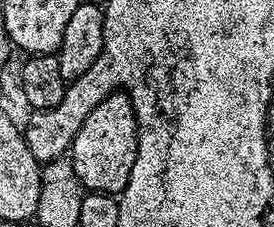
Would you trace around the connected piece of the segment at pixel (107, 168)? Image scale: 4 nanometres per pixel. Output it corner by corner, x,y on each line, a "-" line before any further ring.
116,93
105,97
93,113
85,117
77,137
71,143
69,158
73,169
77,173
79,183
88,192
100,191
106,195
118,196
129,185
129,177
133,173
133,165
137,157
137,145
139,144
139,123
135,120
135,110
131,104
131,98
122,93

